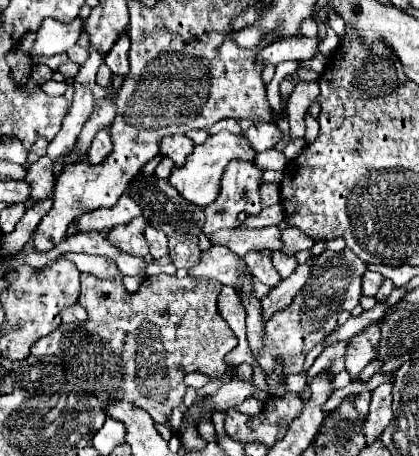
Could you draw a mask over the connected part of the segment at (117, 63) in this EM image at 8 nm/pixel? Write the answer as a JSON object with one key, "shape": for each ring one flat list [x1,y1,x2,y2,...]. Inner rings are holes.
{"shape":[[125,32,125,34,121,34,121,38,115,40,115,46,105,54,105,64,111,68,113,74,127,74,129,72,129,60,127,60,129,46,131,46,131,42]]}

